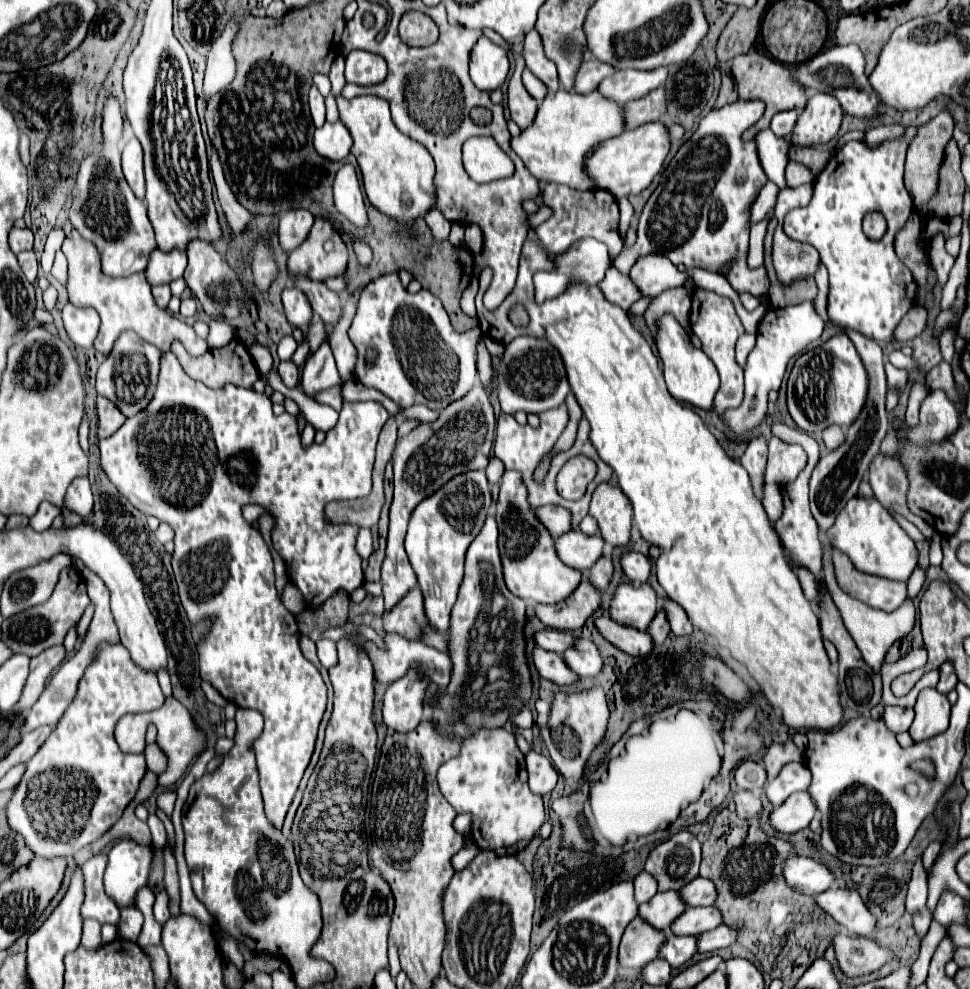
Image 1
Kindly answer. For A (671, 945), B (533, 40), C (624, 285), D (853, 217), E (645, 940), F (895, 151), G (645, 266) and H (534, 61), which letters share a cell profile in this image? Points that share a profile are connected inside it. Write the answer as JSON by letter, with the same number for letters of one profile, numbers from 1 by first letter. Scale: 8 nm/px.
{"A":1,"B":2,"C":3,"D":4,"E":5,"F":4,"G":6,"H":2}

